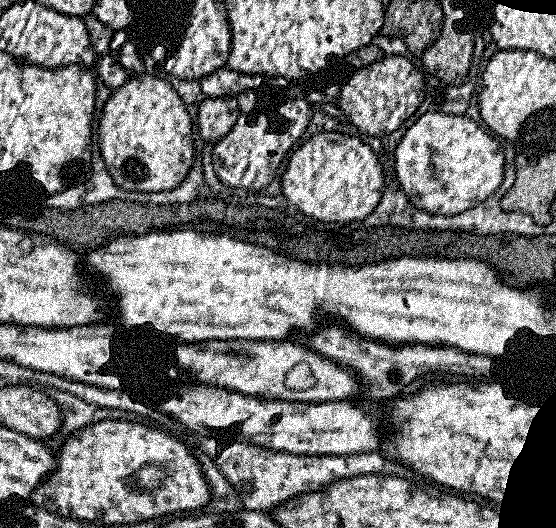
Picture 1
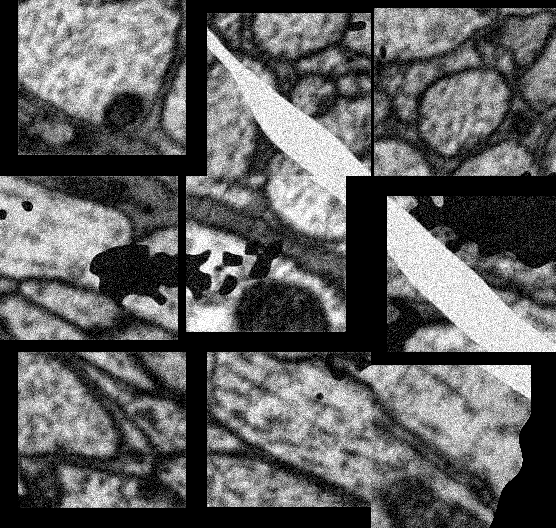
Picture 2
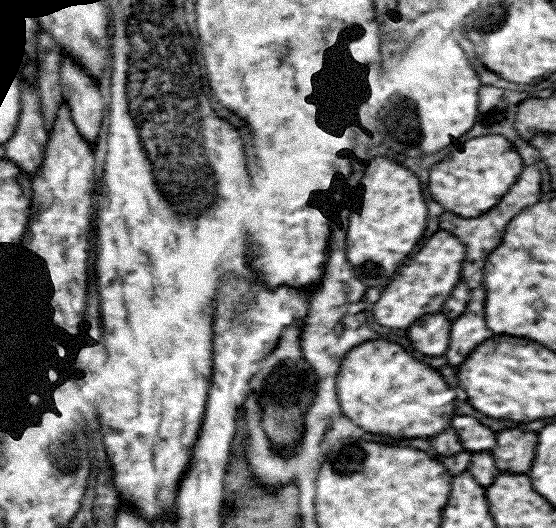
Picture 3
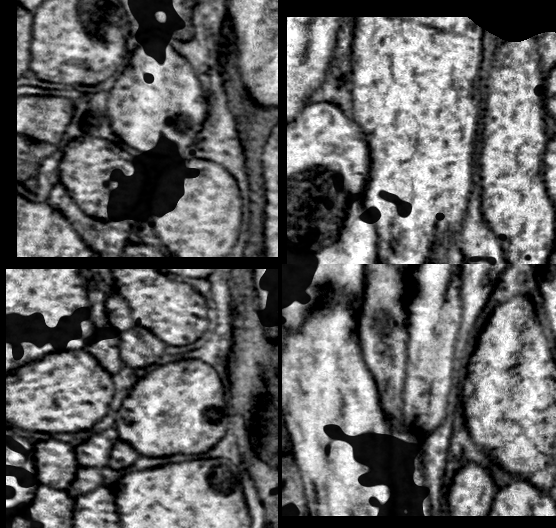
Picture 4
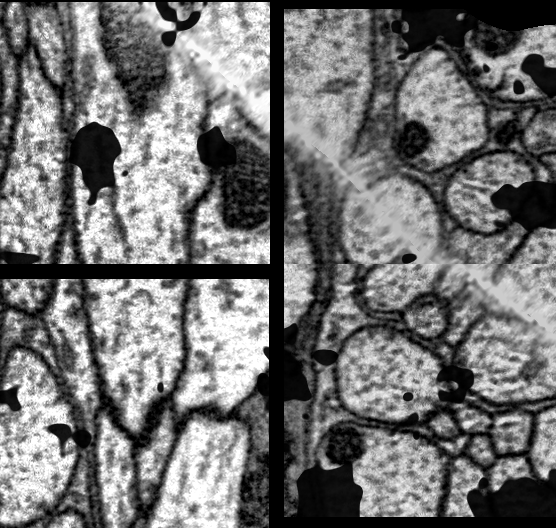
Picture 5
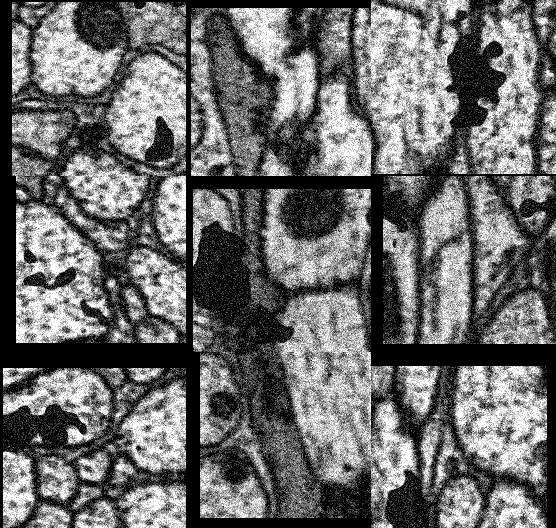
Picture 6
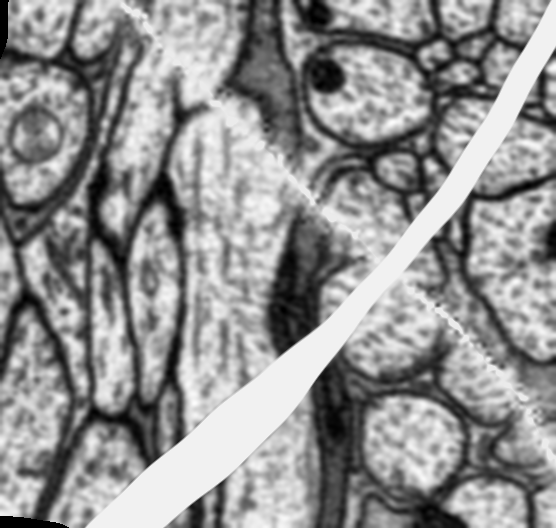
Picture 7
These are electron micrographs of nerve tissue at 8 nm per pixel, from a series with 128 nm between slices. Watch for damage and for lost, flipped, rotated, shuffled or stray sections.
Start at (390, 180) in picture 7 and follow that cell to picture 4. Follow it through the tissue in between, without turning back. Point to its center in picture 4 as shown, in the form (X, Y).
(139, 348)

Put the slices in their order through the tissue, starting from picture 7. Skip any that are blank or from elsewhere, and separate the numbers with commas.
7, 1, 6, 4, 2, 5, 3

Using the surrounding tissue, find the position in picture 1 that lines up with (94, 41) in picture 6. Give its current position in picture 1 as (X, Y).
(535, 115)

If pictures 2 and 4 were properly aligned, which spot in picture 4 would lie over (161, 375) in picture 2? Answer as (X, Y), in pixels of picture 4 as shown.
(430, 306)

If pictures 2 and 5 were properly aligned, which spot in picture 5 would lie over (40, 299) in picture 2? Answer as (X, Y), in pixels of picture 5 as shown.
(142, 450)

